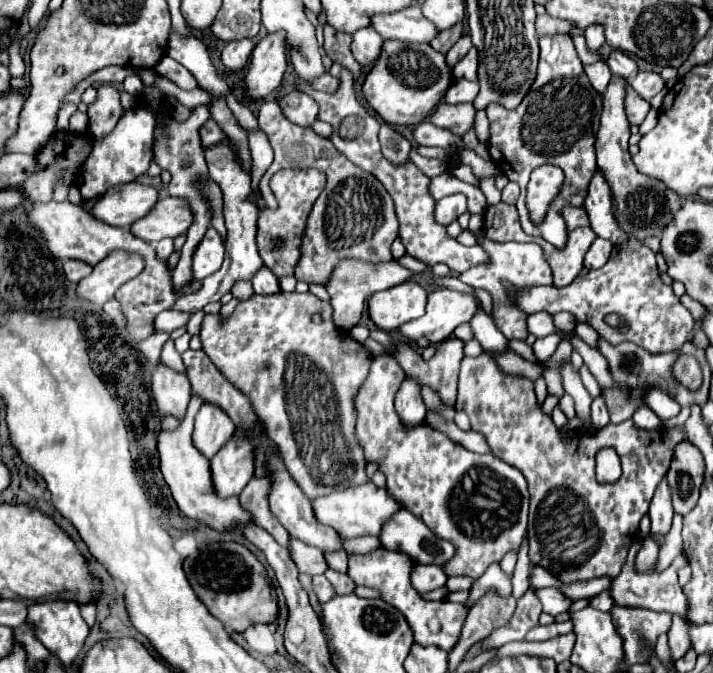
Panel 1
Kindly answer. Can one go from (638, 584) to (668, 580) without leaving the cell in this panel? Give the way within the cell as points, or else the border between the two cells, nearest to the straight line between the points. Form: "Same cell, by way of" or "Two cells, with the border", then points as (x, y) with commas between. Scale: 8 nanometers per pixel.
Same cell, by way of (653, 584)

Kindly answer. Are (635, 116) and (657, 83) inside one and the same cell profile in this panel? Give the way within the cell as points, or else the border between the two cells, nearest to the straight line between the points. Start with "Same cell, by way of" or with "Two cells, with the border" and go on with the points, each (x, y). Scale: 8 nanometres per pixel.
Two cells, with the border (629, 85), (644, 100), (646, 100), (646, 102), (650, 103)

